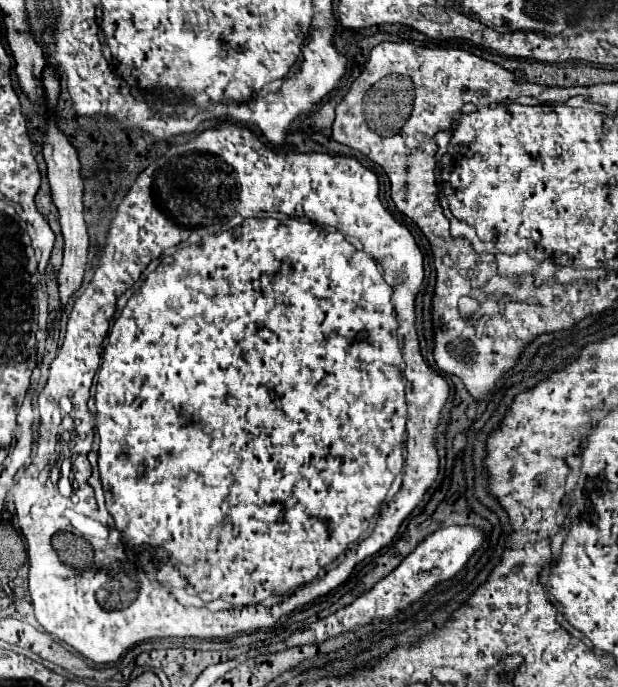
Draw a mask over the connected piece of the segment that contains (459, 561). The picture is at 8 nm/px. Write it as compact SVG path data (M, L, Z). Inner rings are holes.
M452 525L452 527L444 527L438 529L430 535L426 535L404 559L402 563L384 579L380 579L368 593L360 595L354 603L346 605L344 609L336 611L334 615L320 619L316 623L312 623L310 627L296 631L294 635L290 635L288 641L280 643L278 649L286 649L292 645L310 645L310 643L322 643L328 637L334 637L342 631L352 631L358 629L362 625L368 625L374 619L384 619L384 617L392 617L396 611L404 609L406 605L410 605L412 601L418 601L428 589L432 589L436 583L444 581L444 579L452 579L464 565L466 561L474 555L474 551L482 545L484 535L482 531L478 531L476 527L470 525Z

